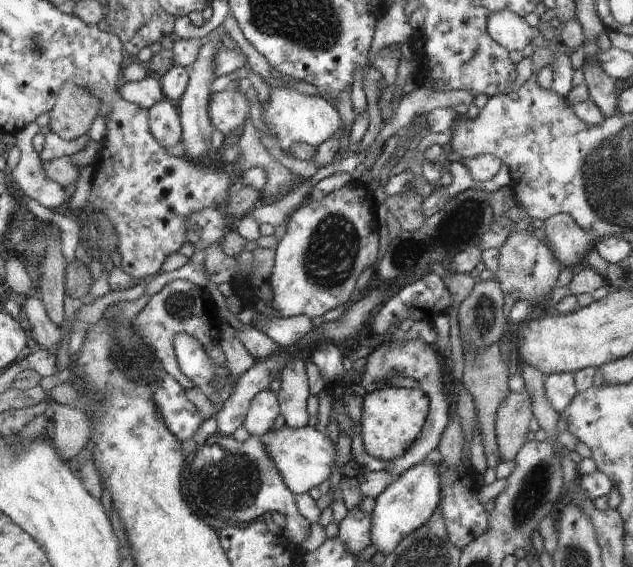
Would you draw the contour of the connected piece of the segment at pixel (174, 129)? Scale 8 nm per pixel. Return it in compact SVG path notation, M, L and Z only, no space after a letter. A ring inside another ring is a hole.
M167 97L148 109L149 127L153 137L166 148L177 145L182 138L180 115Z

